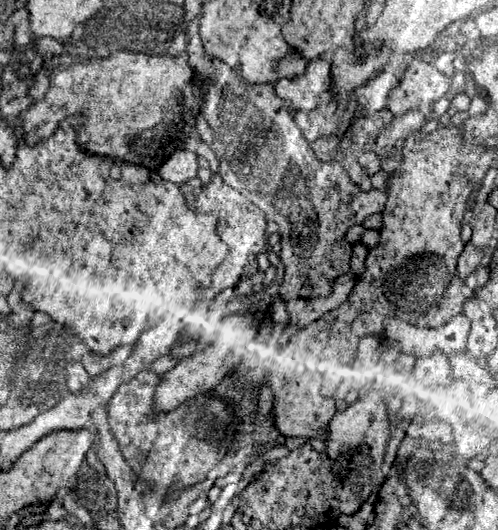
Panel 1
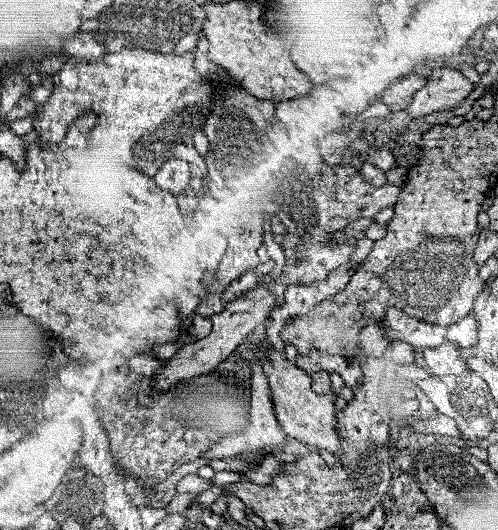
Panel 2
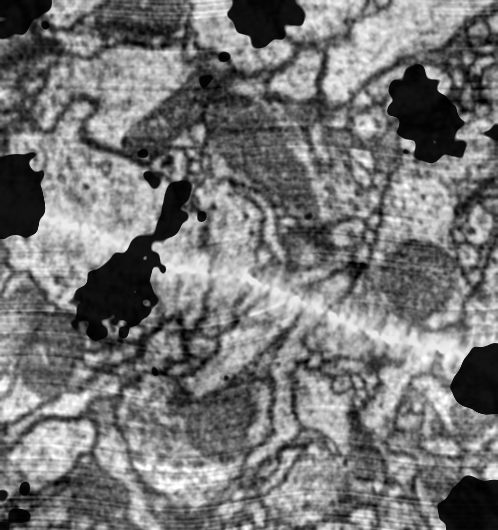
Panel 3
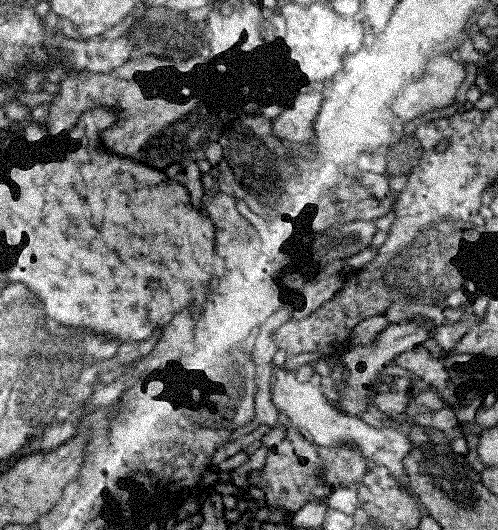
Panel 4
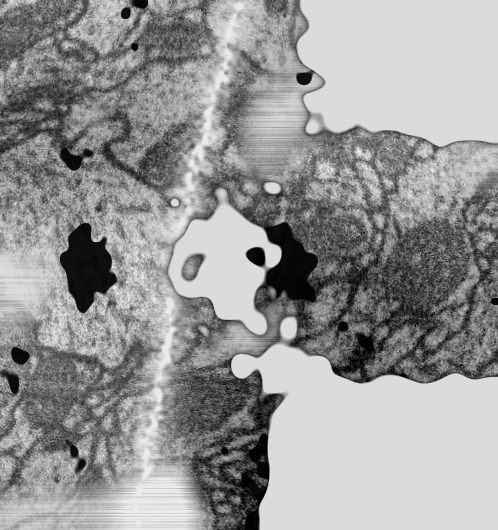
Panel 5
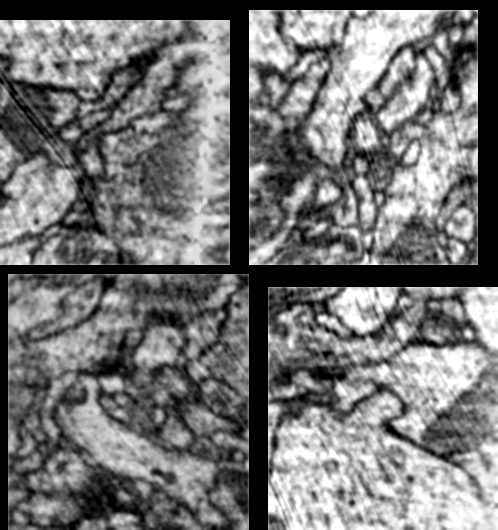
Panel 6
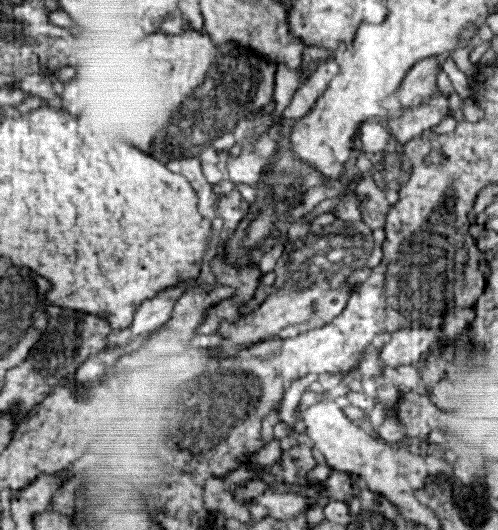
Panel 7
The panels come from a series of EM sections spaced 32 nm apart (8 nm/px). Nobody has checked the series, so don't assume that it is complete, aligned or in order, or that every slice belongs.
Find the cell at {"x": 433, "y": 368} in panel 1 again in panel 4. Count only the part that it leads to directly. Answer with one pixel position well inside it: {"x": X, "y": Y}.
{"x": 448, "y": 337}

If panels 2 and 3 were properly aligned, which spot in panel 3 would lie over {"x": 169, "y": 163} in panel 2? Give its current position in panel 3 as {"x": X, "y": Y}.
{"x": 165, "y": 151}

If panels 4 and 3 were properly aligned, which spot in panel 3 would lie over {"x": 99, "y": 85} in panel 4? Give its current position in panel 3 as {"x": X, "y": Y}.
{"x": 85, "y": 71}

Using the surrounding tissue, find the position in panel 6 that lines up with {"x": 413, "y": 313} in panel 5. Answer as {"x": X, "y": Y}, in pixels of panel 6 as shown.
{"x": 163, "y": 320}

